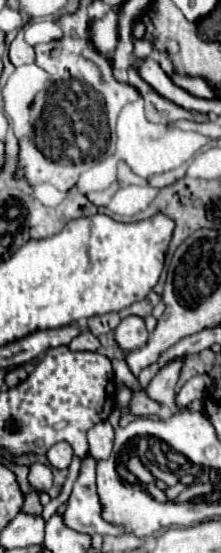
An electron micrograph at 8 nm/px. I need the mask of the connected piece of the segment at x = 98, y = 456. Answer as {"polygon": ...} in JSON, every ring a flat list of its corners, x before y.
{"polygon":[[103,420,89,430,89,454,95,460,105,460,113,450,113,426]]}

